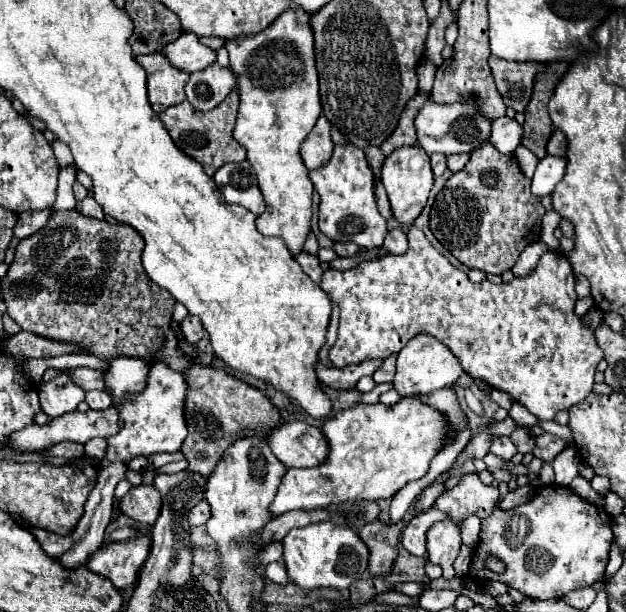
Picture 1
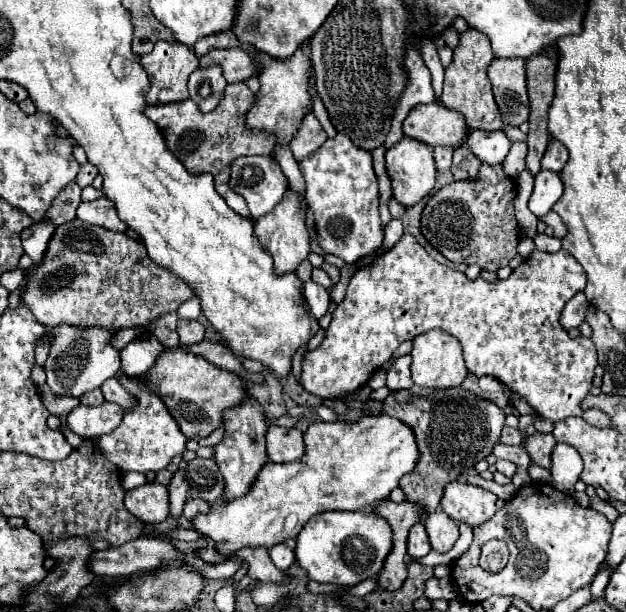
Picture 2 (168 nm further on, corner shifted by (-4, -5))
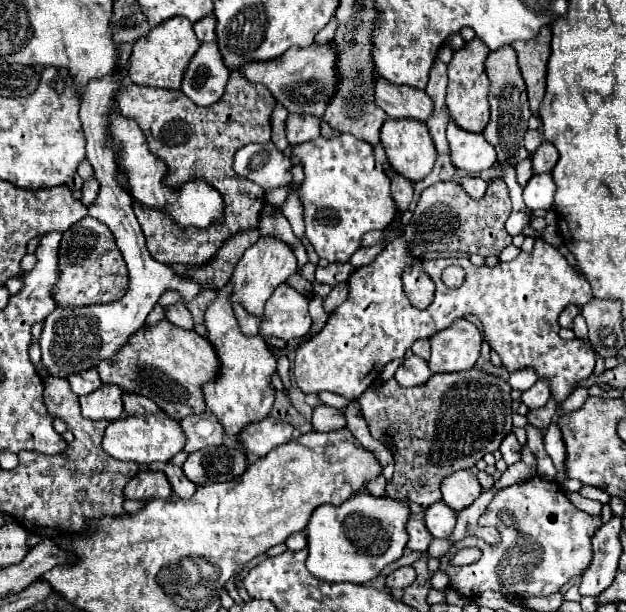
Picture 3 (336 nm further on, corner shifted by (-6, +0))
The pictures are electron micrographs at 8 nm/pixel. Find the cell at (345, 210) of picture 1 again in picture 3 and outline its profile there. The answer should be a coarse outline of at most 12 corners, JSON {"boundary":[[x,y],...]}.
{"boundary":[[370,144],[294,146],[306,238],[348,262],[398,208]]}

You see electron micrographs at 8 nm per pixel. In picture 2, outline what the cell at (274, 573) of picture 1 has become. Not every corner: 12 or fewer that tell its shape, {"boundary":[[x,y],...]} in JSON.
{"boundary":[[284,543],[270,549],[270,559],[278,569],[296,561],[294,551]]}

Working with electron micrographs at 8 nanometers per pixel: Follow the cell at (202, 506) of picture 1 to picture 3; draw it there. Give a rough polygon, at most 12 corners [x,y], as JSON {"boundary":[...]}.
{"boundary":[[153,462],[148,470],[162,470],[176,496],[188,500],[196,484],[182,474],[180,466]]}

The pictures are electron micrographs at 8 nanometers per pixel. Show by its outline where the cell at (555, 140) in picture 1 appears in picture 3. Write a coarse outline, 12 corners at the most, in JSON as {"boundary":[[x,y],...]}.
{"boundary":[[550,142],[532,154],[534,174],[552,172],[558,152]]}

